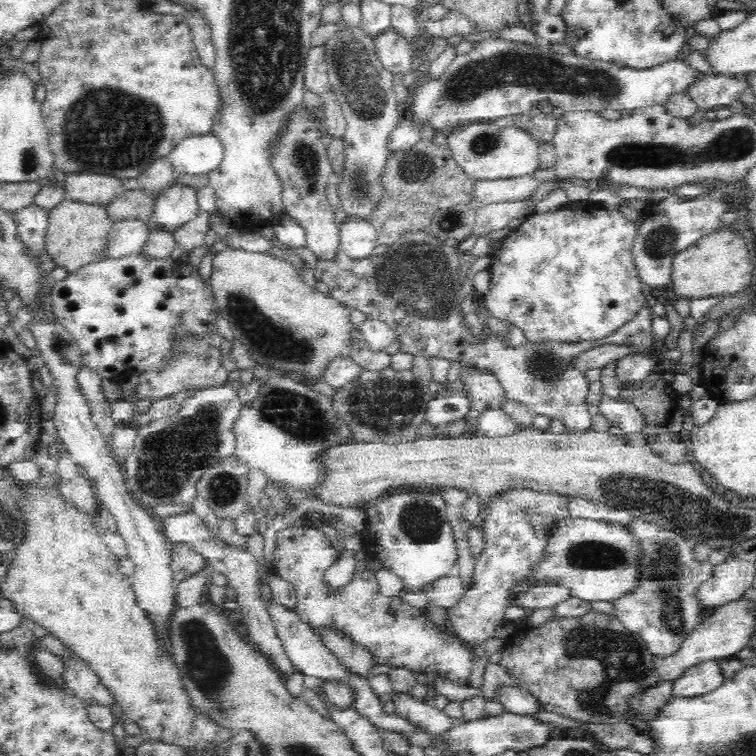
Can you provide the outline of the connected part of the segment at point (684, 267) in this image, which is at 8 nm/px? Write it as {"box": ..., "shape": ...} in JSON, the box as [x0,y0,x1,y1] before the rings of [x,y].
{"box":[672,226,754,298],"shape":[[[723,226],[707,236],[702,236],[694,246],[678,254],[672,263],[672,284],[678,296],[706,298],[729,295],[750,286],[754,264],[750,258],[748,240],[742,230]]]}

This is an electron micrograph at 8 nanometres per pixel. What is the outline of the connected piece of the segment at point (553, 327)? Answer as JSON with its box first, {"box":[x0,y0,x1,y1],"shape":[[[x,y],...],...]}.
{"box":[487,208,646,342],"shape":[[[578,208],[527,217],[491,253],[487,313],[522,329],[530,342],[604,338],[632,321],[646,303],[632,263],[636,224],[619,210]]]}

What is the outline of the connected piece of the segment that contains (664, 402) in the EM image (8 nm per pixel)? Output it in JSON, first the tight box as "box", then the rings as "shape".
{"box":[621,369,672,424],"shape":[[[655,369],[640,386],[634,390],[622,390],[621,400],[632,403],[642,411],[648,424],[662,424],[672,404],[672,389],[664,389],[662,375]]]}

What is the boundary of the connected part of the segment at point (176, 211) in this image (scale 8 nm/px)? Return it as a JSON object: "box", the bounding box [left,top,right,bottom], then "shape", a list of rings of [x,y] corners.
{"box":[151,187,199,229],"shape":[[[173,187],[157,202],[151,221],[159,229],[180,229],[199,214],[196,192],[188,187]]]}

